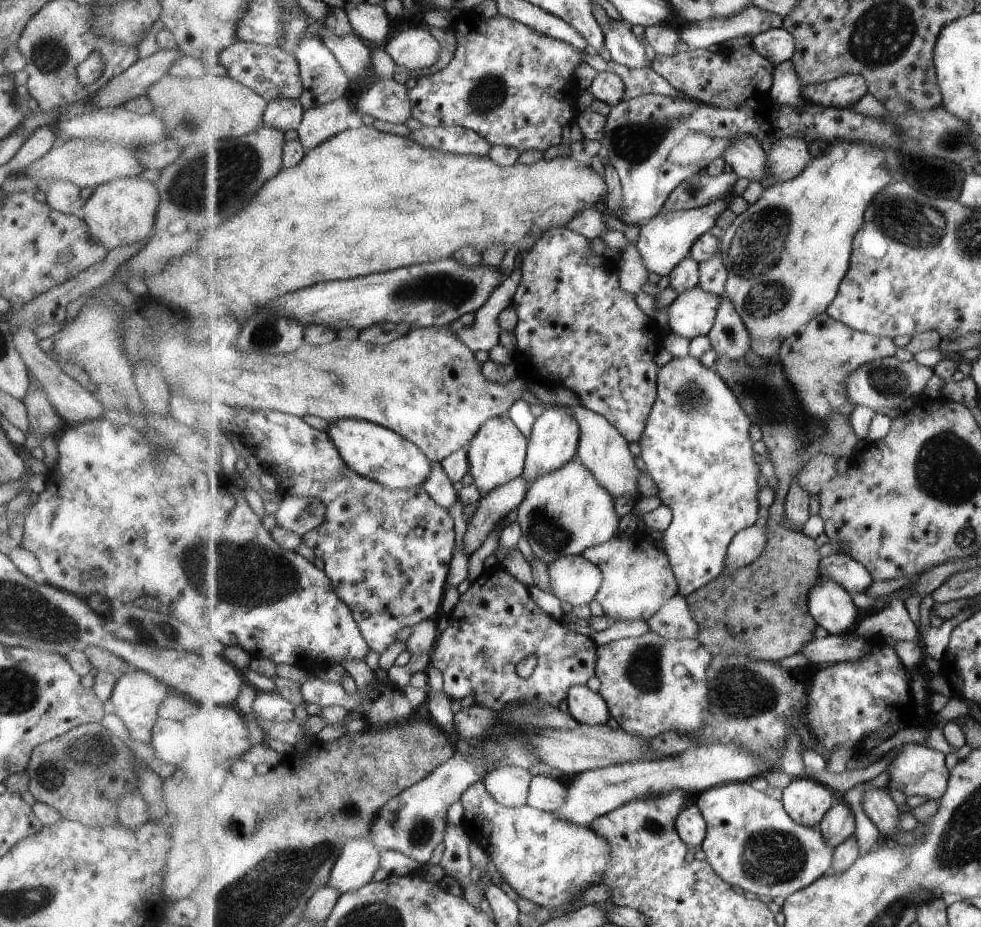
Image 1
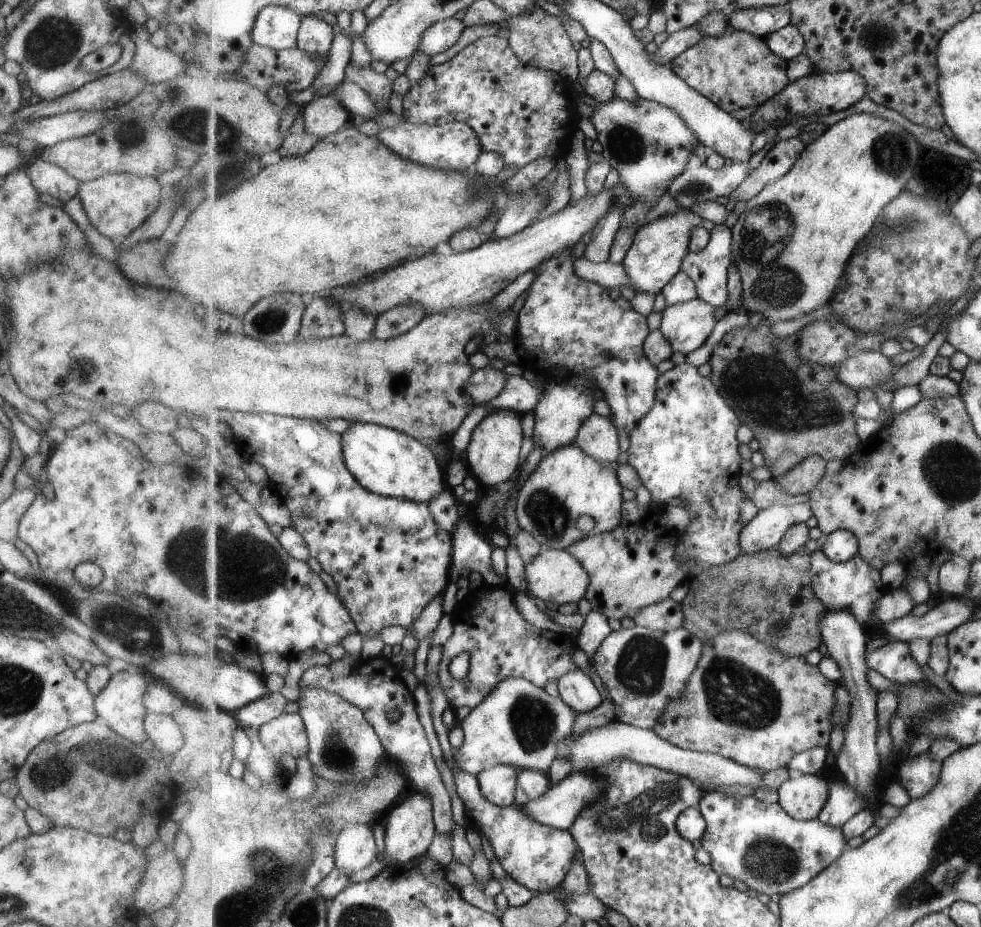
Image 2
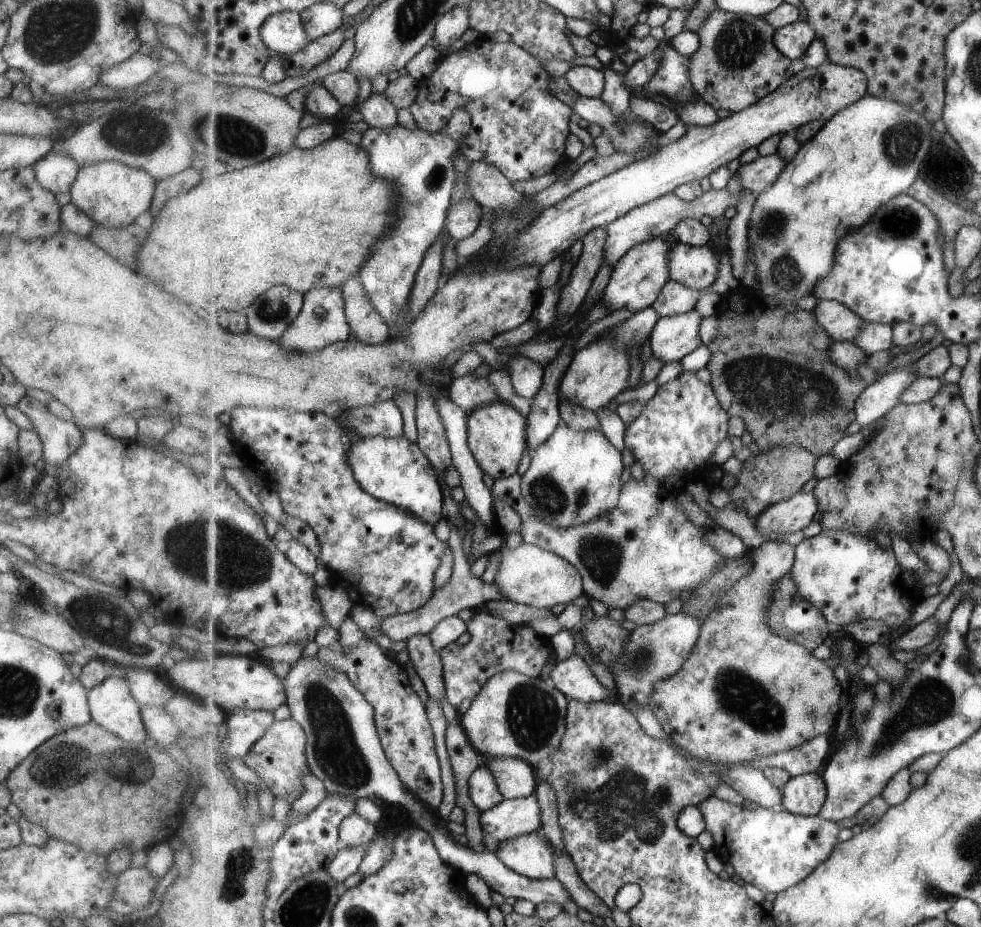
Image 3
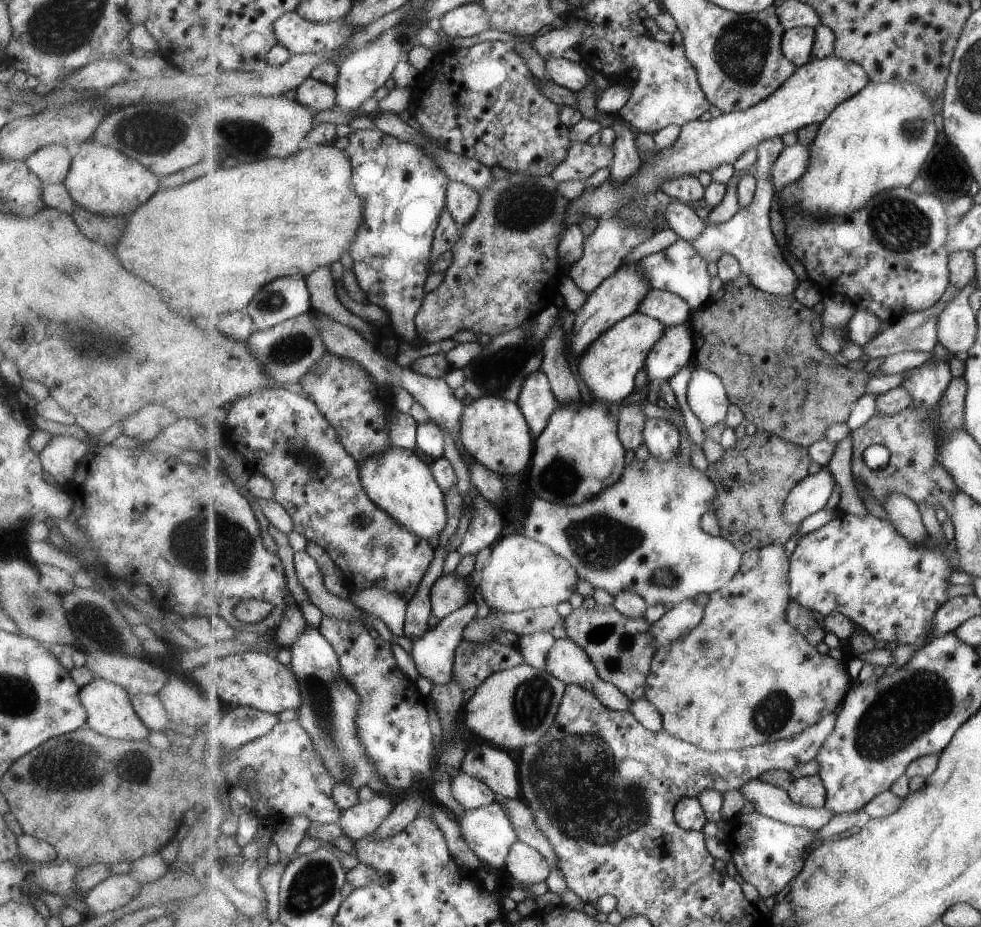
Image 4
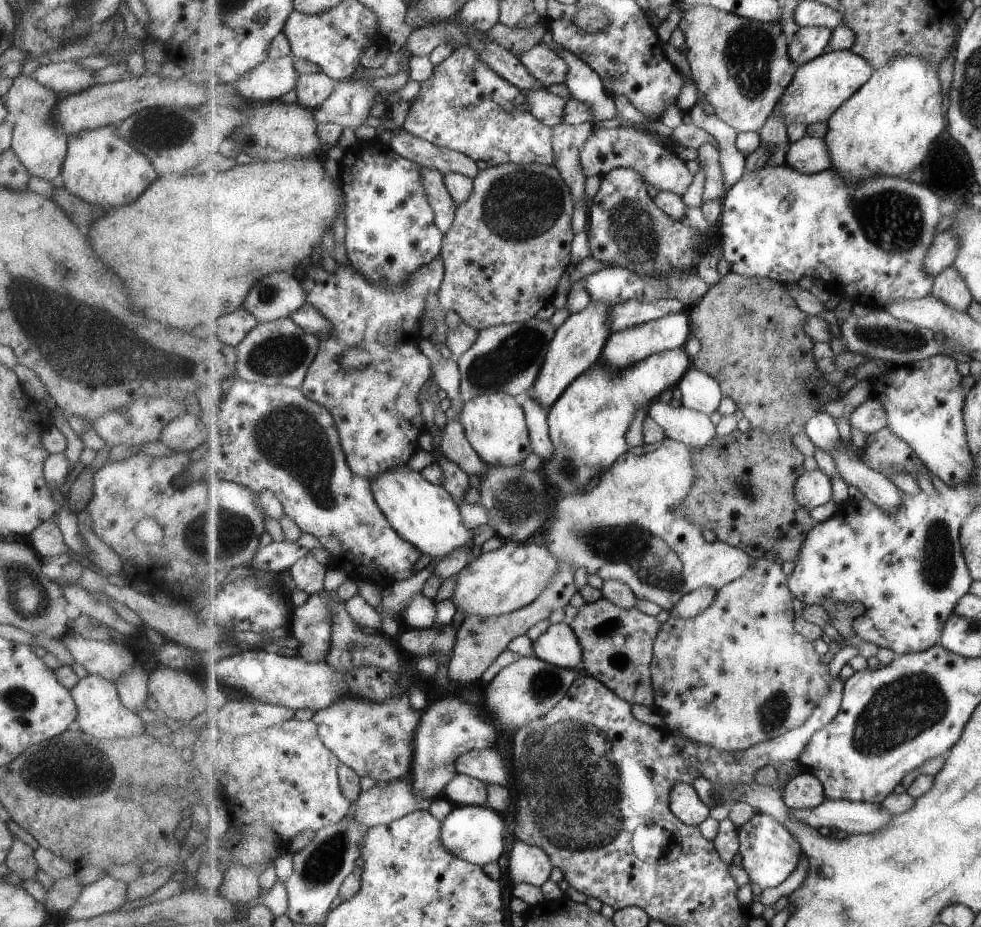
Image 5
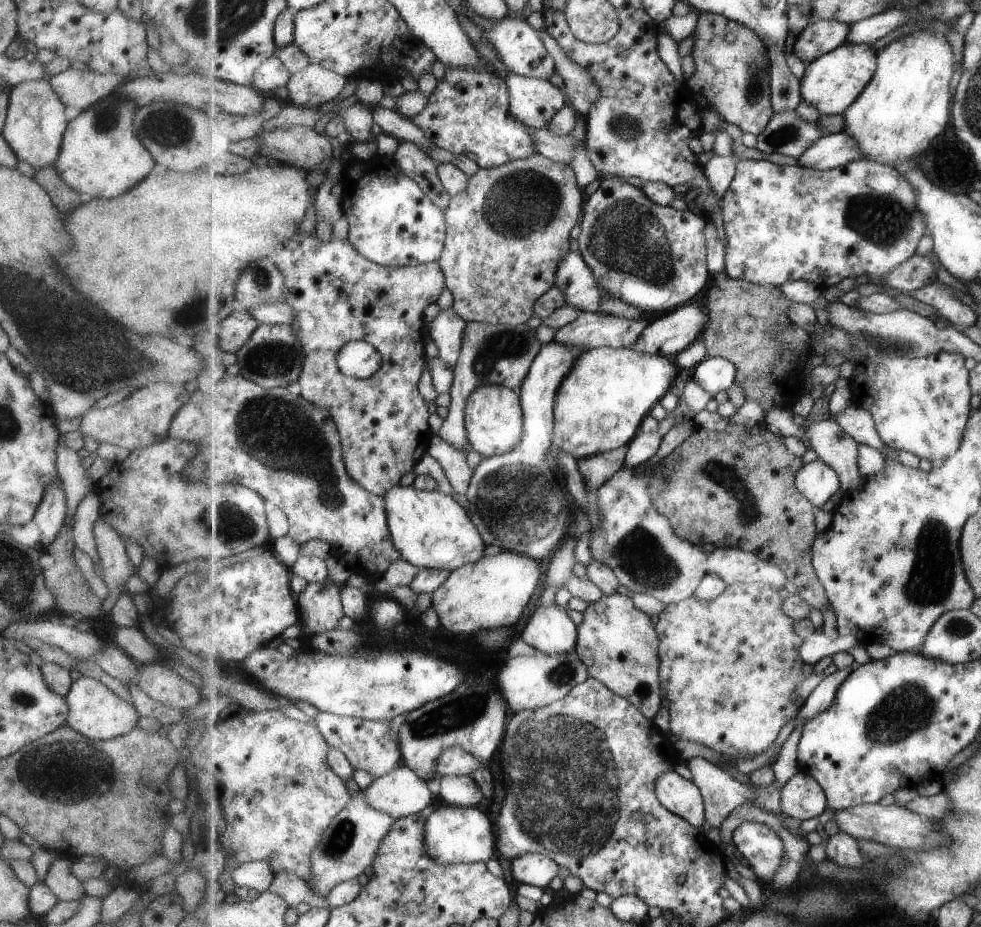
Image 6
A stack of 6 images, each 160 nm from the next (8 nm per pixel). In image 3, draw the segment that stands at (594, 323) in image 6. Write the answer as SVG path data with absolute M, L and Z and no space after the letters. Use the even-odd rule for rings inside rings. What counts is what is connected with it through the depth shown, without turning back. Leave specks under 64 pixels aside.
M670 281L667 282L652 307L660 318L685 314L694 310L699 298L704 294L706 291L697 292L675 281Z

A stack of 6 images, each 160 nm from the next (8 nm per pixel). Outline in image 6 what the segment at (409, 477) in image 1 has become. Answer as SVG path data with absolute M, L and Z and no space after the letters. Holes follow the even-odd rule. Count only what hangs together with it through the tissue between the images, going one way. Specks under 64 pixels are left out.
M413 484L394 486L385 496L388 525L402 558L415 566L453 572L463 565L481 560L486 542L471 520L467 509L453 496L441 491L422 491Z

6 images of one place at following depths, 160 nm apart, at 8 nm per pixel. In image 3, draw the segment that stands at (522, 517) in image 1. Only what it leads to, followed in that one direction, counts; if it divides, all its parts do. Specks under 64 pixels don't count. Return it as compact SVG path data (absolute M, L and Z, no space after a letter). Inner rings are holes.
M561 421L531 457L530 467L522 476L522 492L547 524L555 528L585 524L617 506L625 466L621 462L621 452L601 430L575 430Z

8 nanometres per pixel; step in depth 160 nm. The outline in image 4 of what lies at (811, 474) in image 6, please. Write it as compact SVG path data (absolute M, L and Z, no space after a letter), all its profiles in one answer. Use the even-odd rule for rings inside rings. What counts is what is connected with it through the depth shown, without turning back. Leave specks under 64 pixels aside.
M822 467L818 473L803 479L787 497L782 517L791 524L803 522L803 518L824 510L835 490L836 483L831 470Z

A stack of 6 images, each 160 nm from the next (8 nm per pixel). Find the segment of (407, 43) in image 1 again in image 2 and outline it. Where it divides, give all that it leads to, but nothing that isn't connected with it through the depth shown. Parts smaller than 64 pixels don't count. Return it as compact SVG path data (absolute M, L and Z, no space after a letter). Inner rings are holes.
M450 19L439 21L430 26L424 33L418 46L418 52L435 56L449 50L465 32L465 21Z

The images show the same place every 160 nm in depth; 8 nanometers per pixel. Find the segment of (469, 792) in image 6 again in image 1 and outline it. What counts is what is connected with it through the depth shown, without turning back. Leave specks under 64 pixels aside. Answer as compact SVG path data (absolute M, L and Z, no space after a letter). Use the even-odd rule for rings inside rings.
M507 765L487 773L483 782L501 804L507 807L522 807L528 804L533 778L527 769Z

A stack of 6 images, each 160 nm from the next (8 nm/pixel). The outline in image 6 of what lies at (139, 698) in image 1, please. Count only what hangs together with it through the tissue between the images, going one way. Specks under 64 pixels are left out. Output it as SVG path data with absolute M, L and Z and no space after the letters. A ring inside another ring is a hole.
M81 675L70 684L64 699L68 706L66 725L88 739L112 739L127 734L136 727L139 716L133 709L133 705L121 700L97 679Z

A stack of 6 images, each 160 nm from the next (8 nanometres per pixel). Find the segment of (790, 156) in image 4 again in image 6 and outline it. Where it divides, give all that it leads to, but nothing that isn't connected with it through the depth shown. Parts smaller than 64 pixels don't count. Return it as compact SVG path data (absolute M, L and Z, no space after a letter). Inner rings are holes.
M843 132L823 135L797 161L800 166L826 171L861 158L852 138Z

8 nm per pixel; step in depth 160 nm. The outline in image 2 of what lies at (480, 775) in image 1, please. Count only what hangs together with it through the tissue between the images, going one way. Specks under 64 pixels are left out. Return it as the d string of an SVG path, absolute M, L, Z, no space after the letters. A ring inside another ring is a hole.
M510 677L505 679L487 696L477 707L470 711L460 725L465 737L462 745L454 749L454 756L448 761L452 770L467 771L478 777L483 771L497 765L509 765L518 769L533 769L548 773L550 766L555 762L558 744L572 733L577 713L562 699L553 698L547 690L539 688L523 677ZM413 791L387 813L387 823L383 829L386 832L386 858L380 860L383 866L387 861L390 864L404 864L419 859L426 854L429 846L433 844L435 834L438 834L432 798L427 793Z

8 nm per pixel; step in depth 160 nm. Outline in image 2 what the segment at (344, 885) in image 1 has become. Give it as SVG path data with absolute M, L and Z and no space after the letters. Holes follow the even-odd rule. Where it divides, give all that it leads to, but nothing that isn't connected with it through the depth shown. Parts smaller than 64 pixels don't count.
M347 823L338 836L336 866L353 874L367 868L378 858L372 827L359 823Z

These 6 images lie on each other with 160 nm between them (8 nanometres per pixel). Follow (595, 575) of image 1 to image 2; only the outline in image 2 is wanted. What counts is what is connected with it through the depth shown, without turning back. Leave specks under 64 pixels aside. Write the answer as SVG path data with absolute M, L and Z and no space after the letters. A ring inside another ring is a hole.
M567 549L544 550L531 564L525 566L525 580L529 596L542 605L578 603L586 596L590 587L590 572Z

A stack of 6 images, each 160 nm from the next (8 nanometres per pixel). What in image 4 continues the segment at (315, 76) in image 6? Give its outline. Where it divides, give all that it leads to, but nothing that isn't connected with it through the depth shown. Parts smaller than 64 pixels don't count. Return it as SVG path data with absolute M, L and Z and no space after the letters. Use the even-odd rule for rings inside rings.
M311 76L298 88L296 100L317 113L321 110L329 110L329 108L335 109L336 96L335 86L318 81Z

